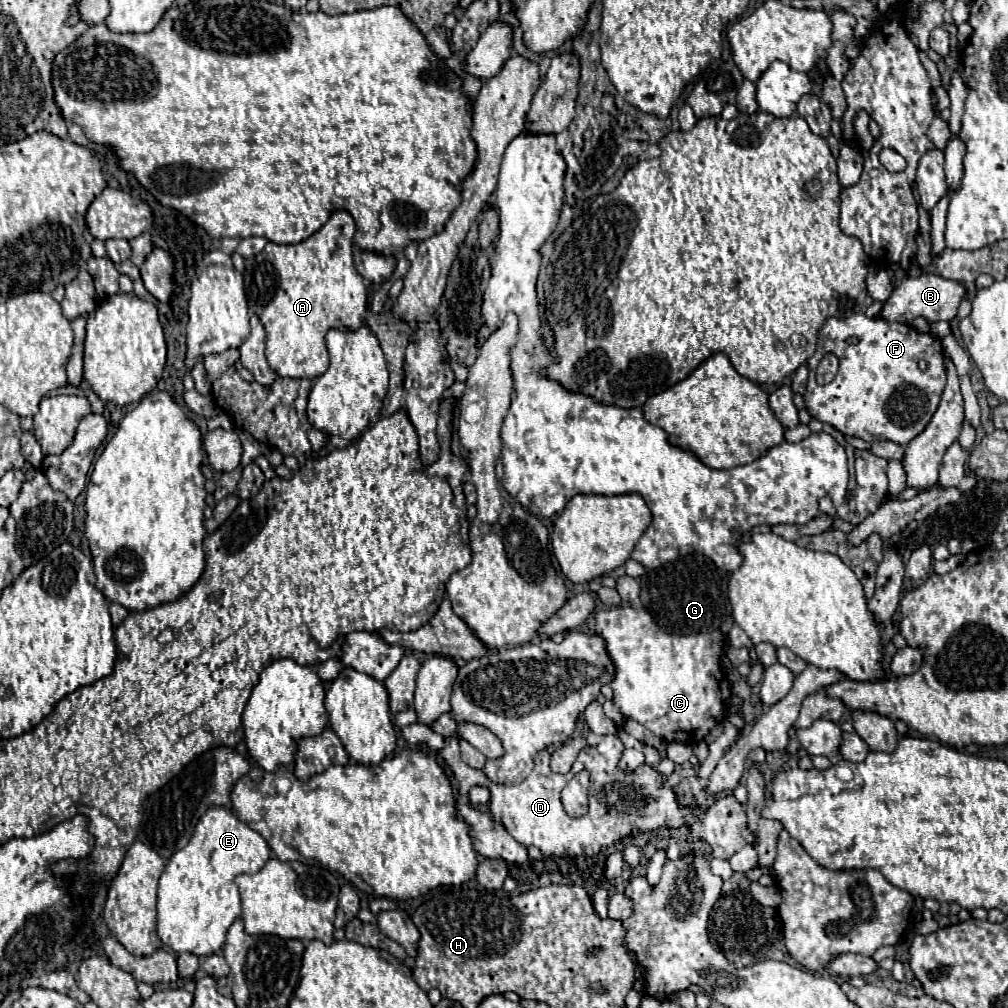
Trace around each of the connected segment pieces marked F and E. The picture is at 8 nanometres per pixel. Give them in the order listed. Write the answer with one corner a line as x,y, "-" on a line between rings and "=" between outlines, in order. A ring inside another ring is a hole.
855,313
847,319
829,317
819,331
819,343
815,355
807,361
809,381
805,389
805,407
813,419
821,423
833,425
843,435
861,437
861,433
869,433
875,439
887,439
899,445
907,445
913,437
917,437
925,425
929,425
937,405
941,401
941,393
945,389
945,365
943,365
943,349
941,341
929,333
919,333
911,325
891,323
881,317
867,317
865,313
-
851,337
857,337
857,343
849,343
-
825,353
833,353
839,359
839,373
827,385
817,385
815,369
819,359
-
919,359
927,361
927,369
919,369
=
225,807
209,809
195,825
189,843
167,861
165,871
159,879
157,935
163,941
163,945
175,953
191,953
197,957
207,957
217,953
225,943
227,929
241,915
239,891
233,879
241,873
257,873
267,859
271,859
271,849
257,831
253,831
249,825
239,821
231,809

